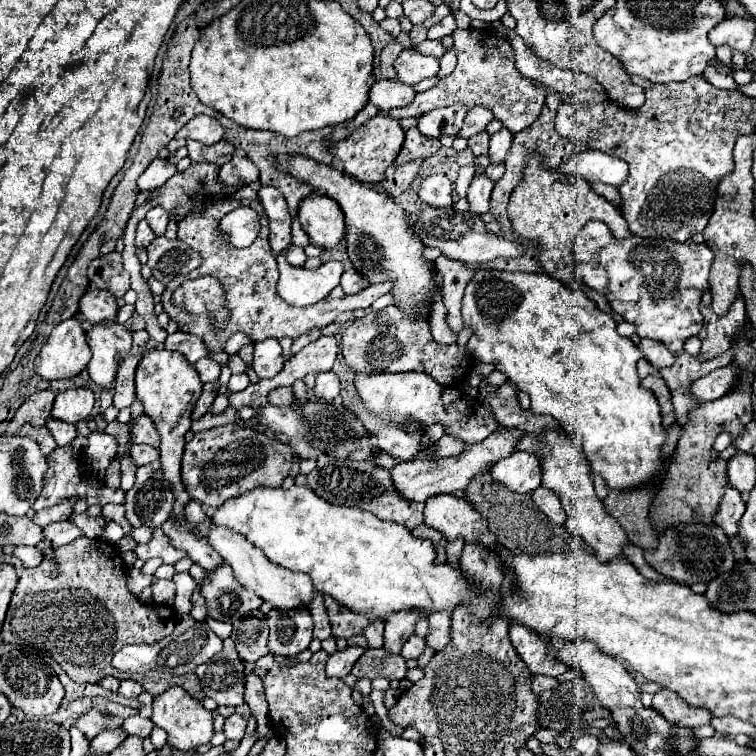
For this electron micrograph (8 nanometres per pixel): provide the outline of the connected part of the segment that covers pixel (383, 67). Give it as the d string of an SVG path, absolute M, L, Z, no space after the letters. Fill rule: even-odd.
M392 40L384 50L382 50L382 56L380 56L380 72L384 78L396 78L396 72L394 72L394 66L392 62L398 58L398 54L402 52L402 44L398 44L398 40Z

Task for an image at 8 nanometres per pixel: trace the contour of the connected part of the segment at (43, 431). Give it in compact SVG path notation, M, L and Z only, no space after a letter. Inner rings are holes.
M26 424L26 426L20 430L20 436L30 436L30 438L34 438L34 440L38 442L38 446L42 448L44 456L48 456L48 454L56 448L56 442L52 440L52 434L48 432L48 428L46 428L46 426L36 428L36 426Z

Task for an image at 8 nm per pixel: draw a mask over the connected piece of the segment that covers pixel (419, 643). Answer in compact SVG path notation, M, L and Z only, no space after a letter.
M410 636L408 638L408 642L402 646L402 652L400 652L400 656L404 658L404 660L410 660L410 658L418 658L422 652L424 652L424 648L426 648L426 642L424 642L424 638L420 638L420 636Z

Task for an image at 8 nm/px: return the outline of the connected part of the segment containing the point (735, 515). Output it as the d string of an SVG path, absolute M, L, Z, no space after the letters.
M728 486L726 492L724 492L724 498L720 502L720 508L718 508L716 516L714 516L714 522L720 528L724 528L724 532L728 536L734 536L738 532L738 520L742 518L744 508L746 508L746 504L744 504L740 492L736 488Z

